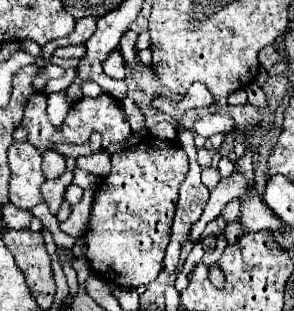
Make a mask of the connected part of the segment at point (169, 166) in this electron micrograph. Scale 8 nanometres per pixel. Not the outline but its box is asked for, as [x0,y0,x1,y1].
[84,135,188,287]

